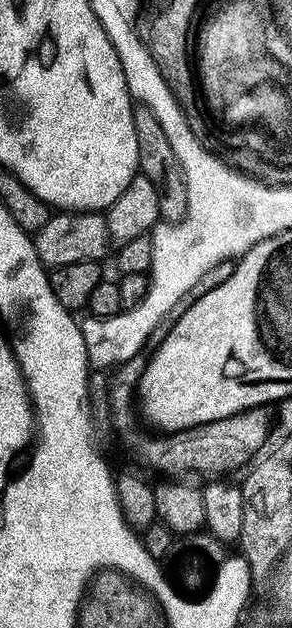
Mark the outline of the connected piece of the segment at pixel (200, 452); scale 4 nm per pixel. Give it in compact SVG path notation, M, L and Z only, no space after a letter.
M268 406L264 407L253 407L250 411L241 411L237 415L232 415L231 417L223 417L222 419L216 419L214 423L204 423L201 427L188 427L186 431L175 431L169 434L166 434L164 437L157 437L161 439L151 439L151 437L141 437L141 456L136 459L136 462L140 464L140 466L151 467L154 472L159 473L162 467L190 467L193 473L200 473L202 471L203 474L209 475L207 477L225 477L228 471L237 471L241 466L244 465L245 462L248 461L249 458L252 457L253 454L256 453L257 450L260 449L261 446L266 446L269 443L269 433L273 429L273 425L275 422L275 415L272 410Z

